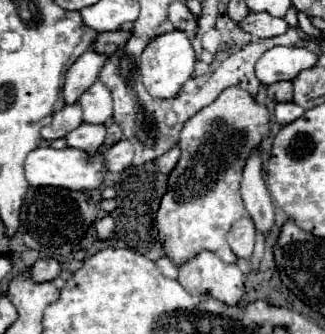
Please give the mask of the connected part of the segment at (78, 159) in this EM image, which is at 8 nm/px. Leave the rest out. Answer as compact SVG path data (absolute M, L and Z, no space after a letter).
M39 147L27 155L25 161L25 179L29 187L67 187L73 191L85 191L85 189L97 189L105 177L103 171L103 153L99 153L93 159L87 159L83 151L79 149L51 149L51 147Z

